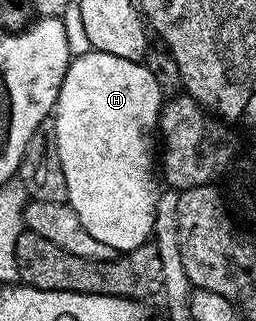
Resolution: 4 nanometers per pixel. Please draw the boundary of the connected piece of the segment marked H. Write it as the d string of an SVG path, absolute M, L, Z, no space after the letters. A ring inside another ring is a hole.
M89 51L80 57L72 57L62 79L54 120L58 155L66 175L67 204L78 215L82 227L86 227L98 243L106 243L106 247L117 254L147 245L153 236L158 196L158 157L152 154L152 136L155 138L158 133L161 104L158 82L154 80L154 75L150 75L147 64L118 59L118 55Z

